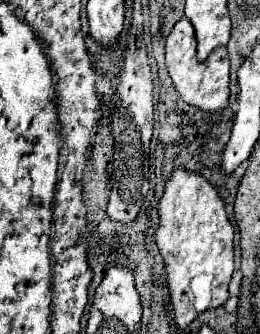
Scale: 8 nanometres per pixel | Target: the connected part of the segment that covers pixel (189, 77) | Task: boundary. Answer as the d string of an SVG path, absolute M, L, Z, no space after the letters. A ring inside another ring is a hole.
M180 18L166 40L166 66L168 66L170 78L174 80L176 90L180 92L184 102L188 102L196 108L202 108L206 112L218 112L218 110L226 108L228 96L230 96L230 88L228 88L230 62L228 62L227 48L214 50L210 54L210 58L206 58L206 62L200 62L196 58L194 28L188 18Z

